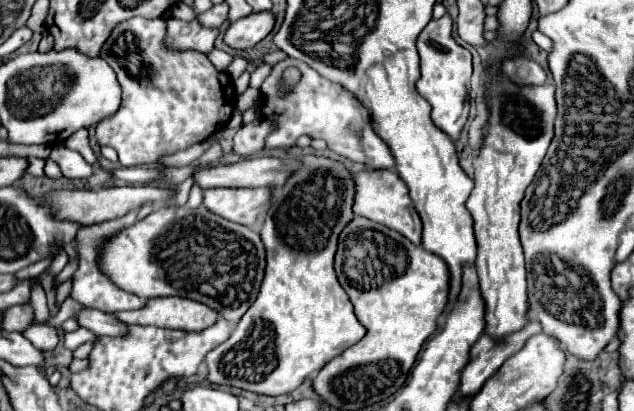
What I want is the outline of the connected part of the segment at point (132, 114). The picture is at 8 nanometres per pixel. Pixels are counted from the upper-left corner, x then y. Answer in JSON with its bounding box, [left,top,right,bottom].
[96,17,234,165]

